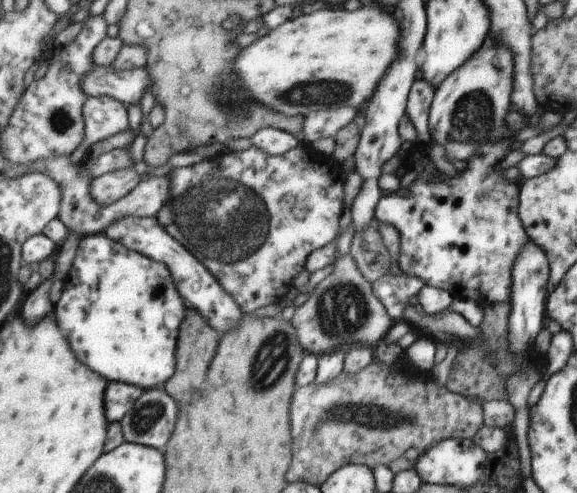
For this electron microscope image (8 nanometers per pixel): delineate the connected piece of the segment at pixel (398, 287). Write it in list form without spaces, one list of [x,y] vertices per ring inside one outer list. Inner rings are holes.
[[[385,274],[373,283],[374,294],[378,296],[390,312],[391,319],[403,320],[405,305],[425,287],[425,281],[419,277],[405,274]]]

